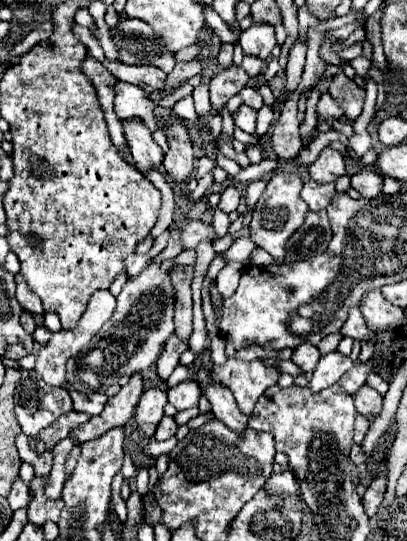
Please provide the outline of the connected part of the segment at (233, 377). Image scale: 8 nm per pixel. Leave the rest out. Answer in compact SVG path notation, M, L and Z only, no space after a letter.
M230 358L222 366L214 366L214 380L228 386L234 392L234 398L244 414L250 414L256 406L256 400L270 388L278 384L280 370L276 366L266 366L264 360L242 362Z

